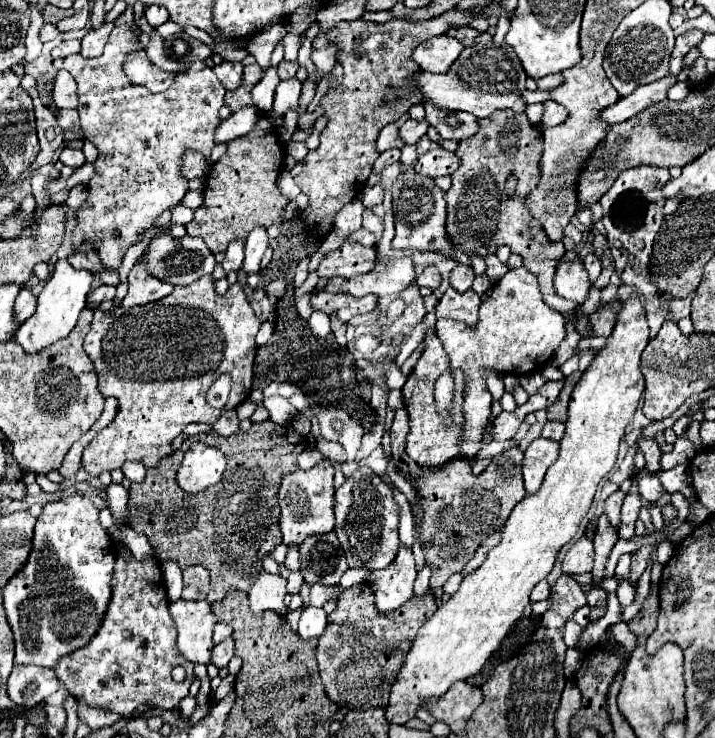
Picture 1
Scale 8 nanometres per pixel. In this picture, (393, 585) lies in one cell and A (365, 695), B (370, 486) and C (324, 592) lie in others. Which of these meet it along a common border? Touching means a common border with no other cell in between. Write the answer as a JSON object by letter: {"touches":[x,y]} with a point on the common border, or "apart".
{"A":{"touches":[374,604]},"B":{"touches":[390,563]},"C":"apart"}

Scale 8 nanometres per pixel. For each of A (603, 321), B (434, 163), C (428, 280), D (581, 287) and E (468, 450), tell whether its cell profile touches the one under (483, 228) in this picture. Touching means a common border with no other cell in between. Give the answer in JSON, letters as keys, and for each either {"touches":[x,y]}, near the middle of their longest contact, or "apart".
{"A":{"touches":[590,325]},"B":{"touches":[459,159]},"C":"apart","D":{"touches":[555,290]},"E":{"touches":[541,294]}}

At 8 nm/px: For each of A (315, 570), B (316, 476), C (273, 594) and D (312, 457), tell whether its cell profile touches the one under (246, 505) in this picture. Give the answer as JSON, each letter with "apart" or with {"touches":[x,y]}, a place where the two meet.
{"A":"apart","B":{"touches":[278,505]},"C":{"touches":[255,580]},"D":{"touches":[297,456]}}

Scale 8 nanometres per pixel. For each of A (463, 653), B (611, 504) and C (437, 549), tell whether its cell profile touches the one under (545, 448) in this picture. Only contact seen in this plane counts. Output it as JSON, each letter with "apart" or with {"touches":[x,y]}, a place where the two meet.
{"A":{"touches":[547,470]},"B":"apart","C":{"touches":[522,474]}}

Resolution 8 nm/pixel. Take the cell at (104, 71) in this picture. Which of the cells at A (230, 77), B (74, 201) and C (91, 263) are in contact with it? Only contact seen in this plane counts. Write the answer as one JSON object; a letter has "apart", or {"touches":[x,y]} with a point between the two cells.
{"A":{"touches":[218,79]},"B":{"touches":[85,198]},"C":{"touches":[100,258]}}

